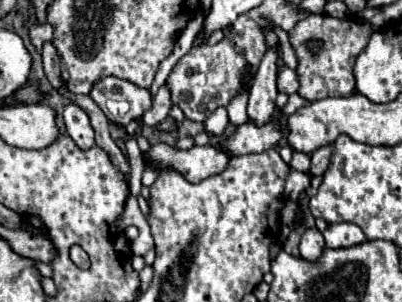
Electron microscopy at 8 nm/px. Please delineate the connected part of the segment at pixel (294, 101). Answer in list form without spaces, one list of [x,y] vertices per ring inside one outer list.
[[[294,93],[294,95],[288,95],[288,103],[282,107],[282,113],[286,113],[286,115],[292,115],[294,111],[298,111],[300,107],[304,107],[304,105],[308,105],[310,101],[306,101],[306,99],[302,99],[298,93]]]

